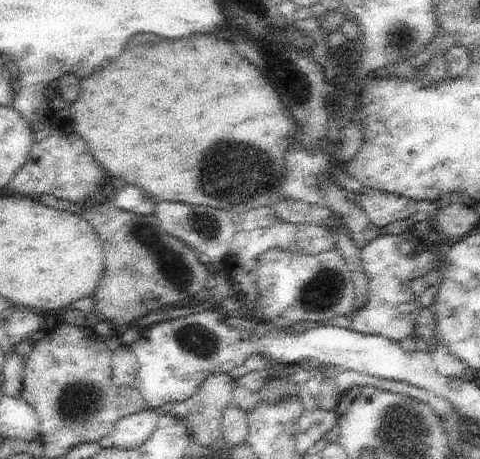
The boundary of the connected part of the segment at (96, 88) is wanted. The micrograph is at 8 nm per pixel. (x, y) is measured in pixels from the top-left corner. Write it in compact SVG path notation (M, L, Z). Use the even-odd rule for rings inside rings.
M157 35L133 37L129 40L127 49L115 61L111 61L101 71L81 80L81 93L71 103L69 109L71 131L83 137L89 147L89 153L103 165L109 176L119 177L127 184L136 185L155 200L209 206L225 210L234 217L261 207L261 201L265 201L265 206L281 201L282 197L279 197L278 191L281 179L285 177L285 153L293 143L297 122L291 110L282 101L282 97L279 97L277 91L271 87L269 80L263 77L263 74L257 71L243 55L239 55L233 49L233 43L221 41L219 37L193 35L181 41L159 41L159 43L157 39L159 39Z

